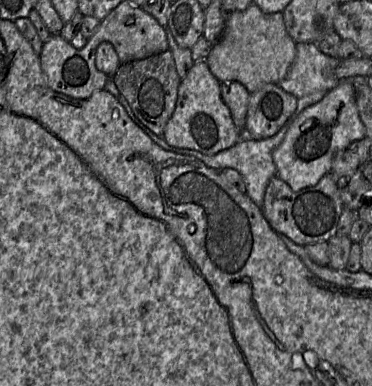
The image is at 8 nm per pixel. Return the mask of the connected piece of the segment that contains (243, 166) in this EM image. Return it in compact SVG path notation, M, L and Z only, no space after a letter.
M317 91L305 97L299 98L295 112L287 120L282 129L276 135L263 140L255 140L244 135L235 145L224 149L214 155L206 155L192 149L172 147L166 143L163 137L155 135L148 128L144 128L144 133L148 135L153 142L155 142L158 146L160 146L166 151L177 153L180 155L188 155L195 157L202 161L208 167L213 168L215 170L223 170L227 168L237 170L244 179L246 185L246 194L254 201L254 203L261 207L263 204L265 191L270 180L273 177L277 176L277 168L273 159L273 153L275 149L282 143L291 125L298 118L298 116L306 108L322 100L327 94L327 92L328 91Z

